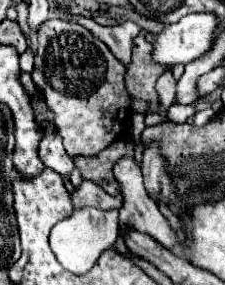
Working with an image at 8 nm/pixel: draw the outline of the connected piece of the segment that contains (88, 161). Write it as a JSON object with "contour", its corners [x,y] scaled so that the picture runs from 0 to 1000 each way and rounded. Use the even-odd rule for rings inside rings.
{"contour":[[[578,488],[560,495],[507,495],[462,530],[404,551],[329,551],[329,579],[356,593],[373,635],[409,635],[436,656],[471,663],[489,684],[524,684],[524,642],[507,635],[498,586],[533,551],[587,551],[596,544],[596,502]]]}

